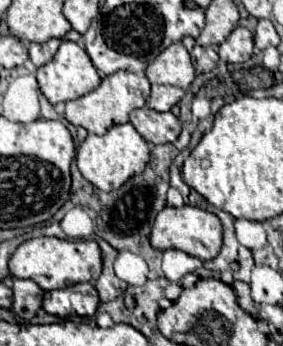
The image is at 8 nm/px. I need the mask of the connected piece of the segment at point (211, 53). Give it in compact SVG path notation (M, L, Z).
M195 46L191 50L191 58L197 72L211 72L219 62L215 48L203 48L203 46Z

